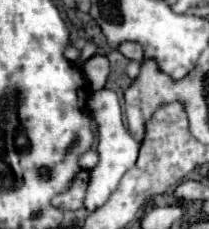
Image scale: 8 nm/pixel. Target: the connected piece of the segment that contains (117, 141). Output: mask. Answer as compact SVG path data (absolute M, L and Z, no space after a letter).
M101 89L95 91L91 101L89 101L93 119L99 125L99 163L89 171L89 183L87 183L87 197L85 197L85 207L89 211L101 207L111 193L117 189L121 177L125 175L127 169L131 169L137 161L139 153L139 143L129 135L129 131L123 125L123 115L121 115L121 105L117 95L111 89Z

